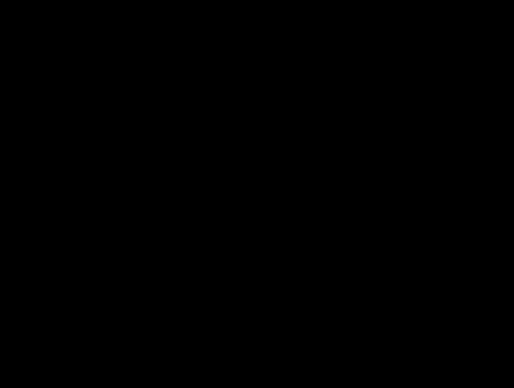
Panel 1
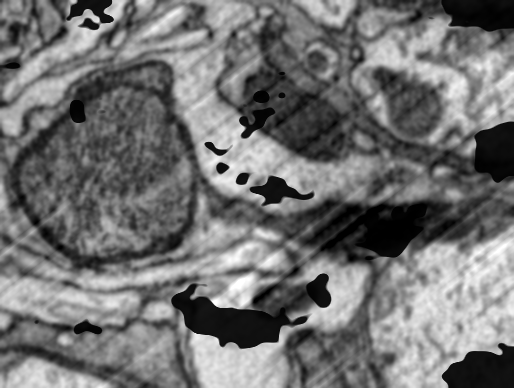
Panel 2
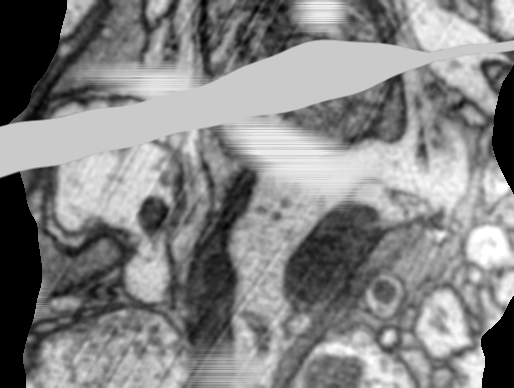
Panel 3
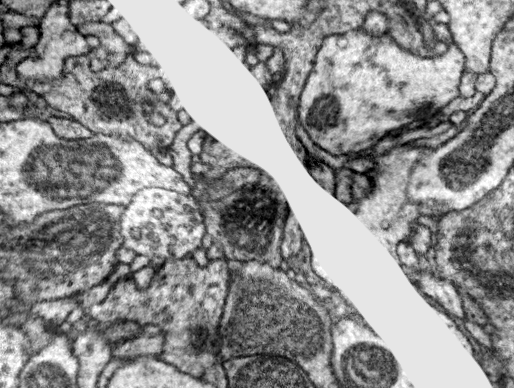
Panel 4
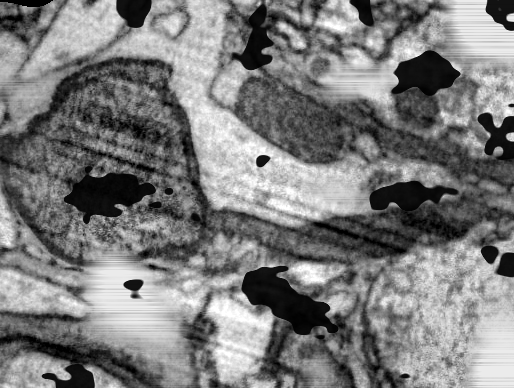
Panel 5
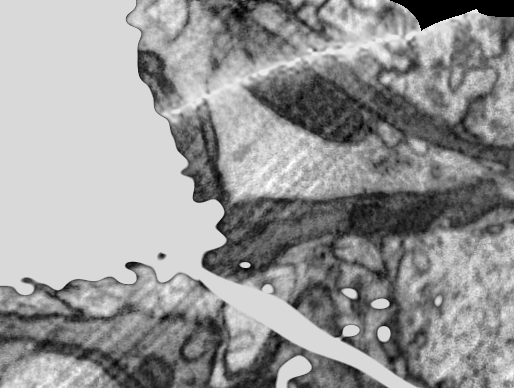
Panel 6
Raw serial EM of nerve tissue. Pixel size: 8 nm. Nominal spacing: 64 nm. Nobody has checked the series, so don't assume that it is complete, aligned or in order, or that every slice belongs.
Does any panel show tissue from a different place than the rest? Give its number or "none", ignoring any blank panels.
4

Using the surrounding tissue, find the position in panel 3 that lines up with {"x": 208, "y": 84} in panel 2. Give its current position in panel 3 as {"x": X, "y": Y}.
{"x": 375, "y": 176}

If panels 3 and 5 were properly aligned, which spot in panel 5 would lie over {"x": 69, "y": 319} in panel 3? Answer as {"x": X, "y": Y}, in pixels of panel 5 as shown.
{"x": 377, "y": 375}

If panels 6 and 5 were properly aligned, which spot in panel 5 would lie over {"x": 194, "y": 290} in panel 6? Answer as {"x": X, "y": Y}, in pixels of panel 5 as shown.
{"x": 187, "y": 288}

